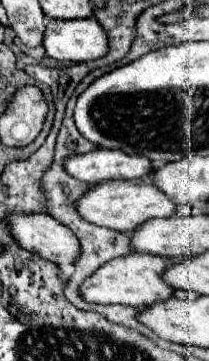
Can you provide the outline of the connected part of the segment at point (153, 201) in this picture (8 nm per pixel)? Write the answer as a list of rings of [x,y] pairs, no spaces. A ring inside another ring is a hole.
[[[135,178],[135,180],[105,180],[93,184],[81,198],[77,198],[75,208],[83,220],[117,232],[131,232],[133,228],[151,218],[169,218],[175,210],[175,204],[159,188],[147,182],[149,180],[143,182],[143,178]]]

